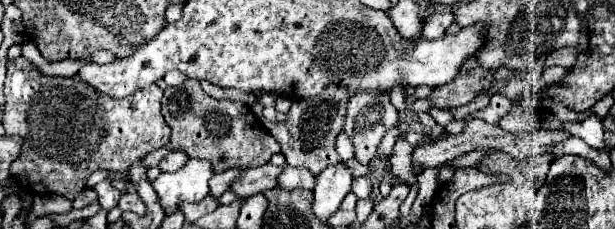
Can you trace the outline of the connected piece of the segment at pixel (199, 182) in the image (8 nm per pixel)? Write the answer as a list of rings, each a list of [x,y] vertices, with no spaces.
[[[188,158],[188,162],[176,172],[162,172],[154,182],[154,190],[160,198],[164,212],[174,212],[180,200],[192,202],[194,198],[188,190],[204,190],[204,198],[208,196],[208,182],[214,176],[210,160]]]

